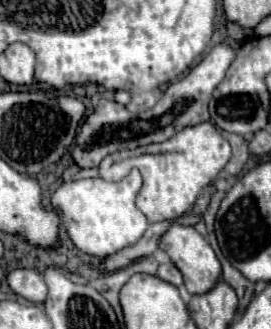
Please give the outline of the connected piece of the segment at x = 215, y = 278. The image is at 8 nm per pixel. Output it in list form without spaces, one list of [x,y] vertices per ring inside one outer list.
[[[173,224],[165,236],[159,242],[159,248],[169,254],[173,264],[183,272],[185,276],[185,288],[189,294],[205,294],[209,292],[219,280],[221,280],[221,264],[209,246],[209,242],[193,228],[193,226],[179,226]]]

